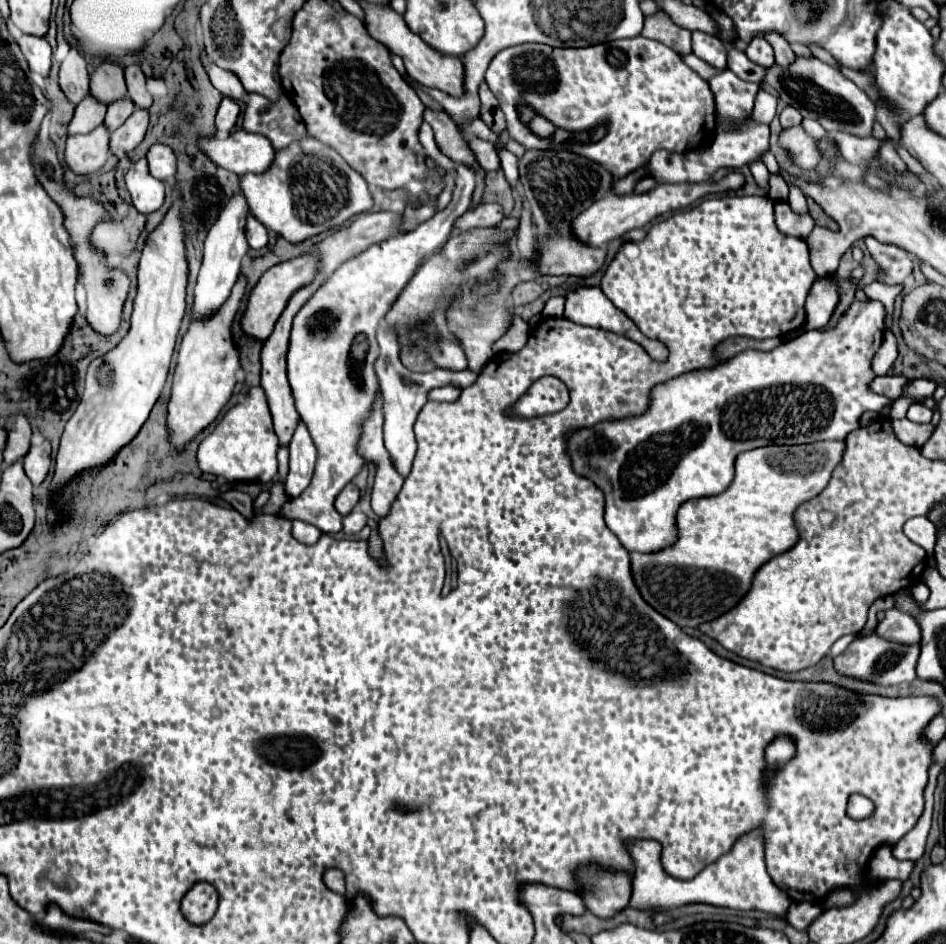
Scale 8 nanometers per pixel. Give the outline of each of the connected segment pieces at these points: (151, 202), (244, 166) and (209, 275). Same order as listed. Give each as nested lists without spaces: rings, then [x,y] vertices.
[[[146,159],[136,161],[126,173],[126,187],[132,195],[134,207],[144,215],[156,211],[164,203],[164,185],[150,175]]]
[[[244,129],[234,131],[228,137],[200,141],[200,147],[220,167],[230,169],[240,177],[246,173],[266,173],[276,157],[276,149],[270,139]]]
[[[242,191],[234,193],[232,199],[224,205],[224,209],[220,211],[216,223],[210,227],[208,237],[204,241],[204,263],[198,275],[198,283],[196,283],[196,291],[194,291],[194,315],[206,315],[212,313],[216,309],[220,309],[220,305],[228,299],[232,285],[238,279],[240,273],[240,261],[242,257],[248,253],[250,245],[246,241],[246,217],[248,217],[248,203]]]

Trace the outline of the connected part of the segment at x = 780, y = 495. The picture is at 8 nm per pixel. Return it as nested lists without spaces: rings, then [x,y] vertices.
[[[820,441],[790,447],[768,445],[740,453],[736,459],[736,475],[728,491],[712,497],[692,499],[680,505],[678,539],[670,547],[654,553],[630,553],[632,579],[642,599],[678,627],[698,627],[700,623],[712,621],[724,611],[732,609],[752,585],[752,575],[758,571],[758,567],[796,543],[798,533],[792,513],[800,503],[812,499],[826,487],[832,469],[842,459],[842,451],[844,441]]]

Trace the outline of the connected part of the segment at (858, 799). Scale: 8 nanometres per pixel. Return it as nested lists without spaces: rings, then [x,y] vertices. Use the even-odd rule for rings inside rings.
[[[853,794],[848,801],[848,815],[855,820],[868,819],[874,809],[873,802],[860,794]]]

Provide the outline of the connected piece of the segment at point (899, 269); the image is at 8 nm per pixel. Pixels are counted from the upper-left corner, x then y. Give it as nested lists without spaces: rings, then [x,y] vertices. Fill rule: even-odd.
[[[864,237],[864,245],[868,245],[868,253],[876,261],[880,273],[878,281],[884,285],[902,285],[906,277],[912,273],[914,265],[910,255],[896,247],[896,245],[884,245],[876,241],[874,237]]]

